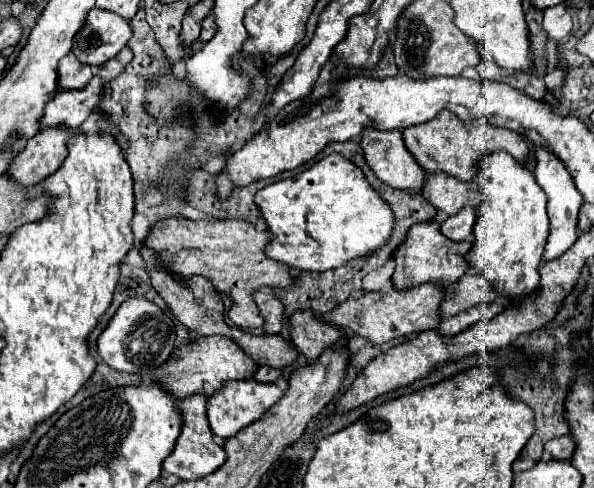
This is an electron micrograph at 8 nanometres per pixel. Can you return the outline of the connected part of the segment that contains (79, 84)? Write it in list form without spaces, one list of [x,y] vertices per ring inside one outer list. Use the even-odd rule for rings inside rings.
[[[68,53],[60,65],[58,65],[58,83],[62,91],[70,91],[70,89],[84,89],[88,85],[88,81],[94,77],[92,67],[82,65],[74,53]]]

